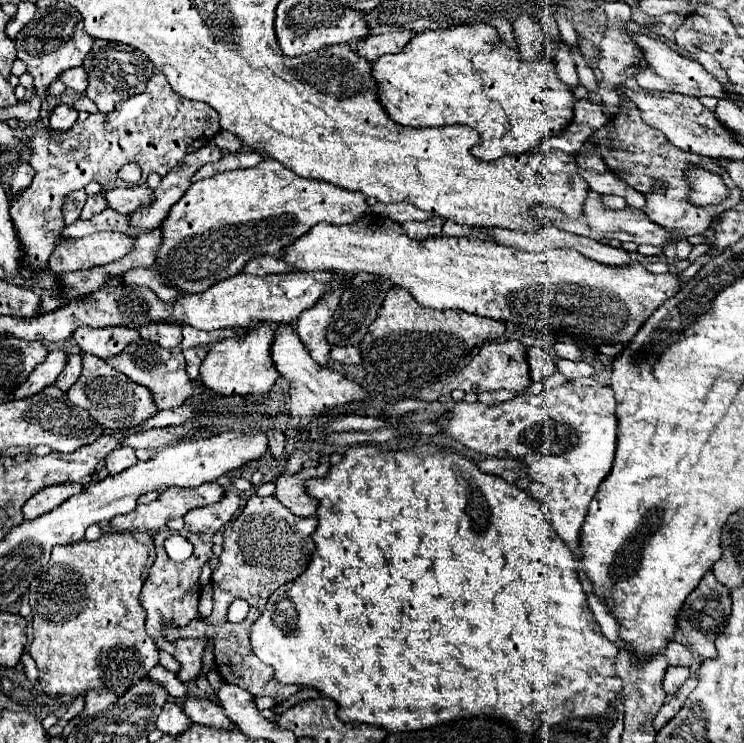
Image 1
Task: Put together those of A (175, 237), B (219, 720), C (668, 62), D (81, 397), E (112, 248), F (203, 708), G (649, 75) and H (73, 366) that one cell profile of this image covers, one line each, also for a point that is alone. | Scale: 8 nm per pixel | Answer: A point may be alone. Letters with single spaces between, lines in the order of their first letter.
A
B F
C G
D
E
H

